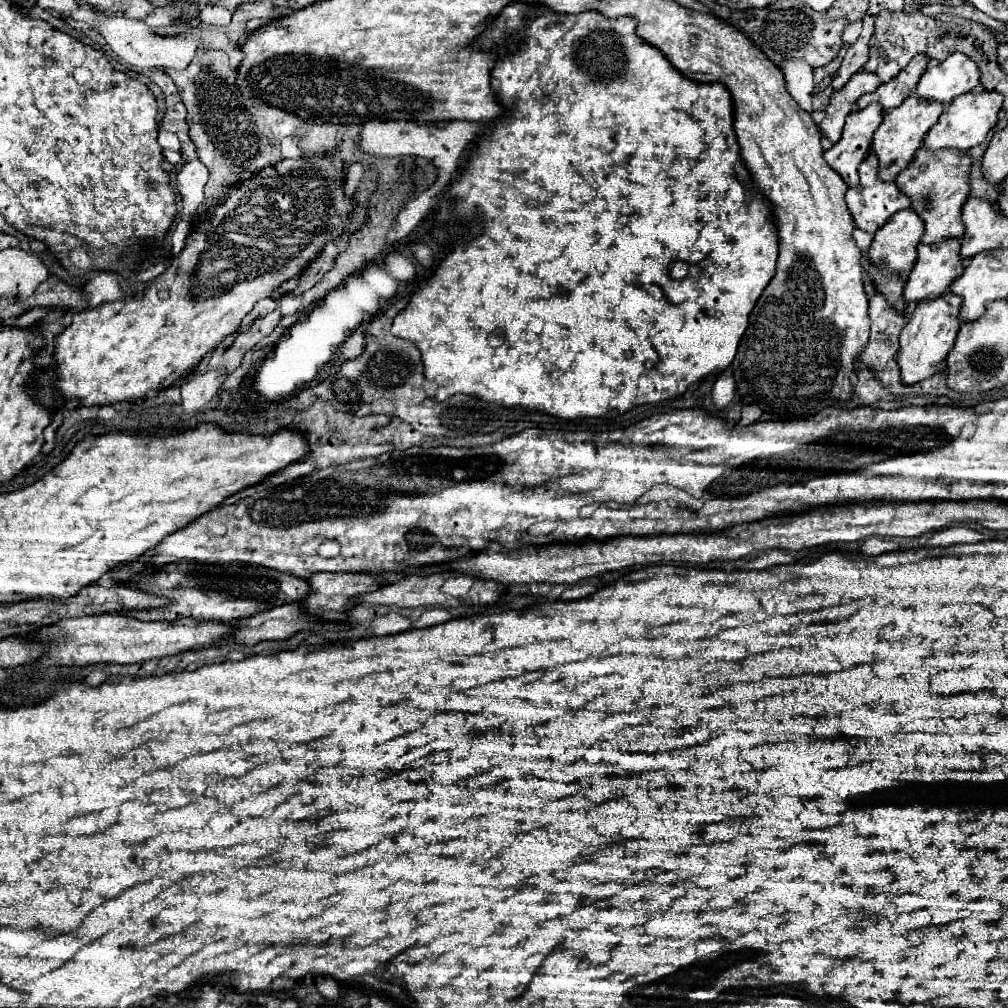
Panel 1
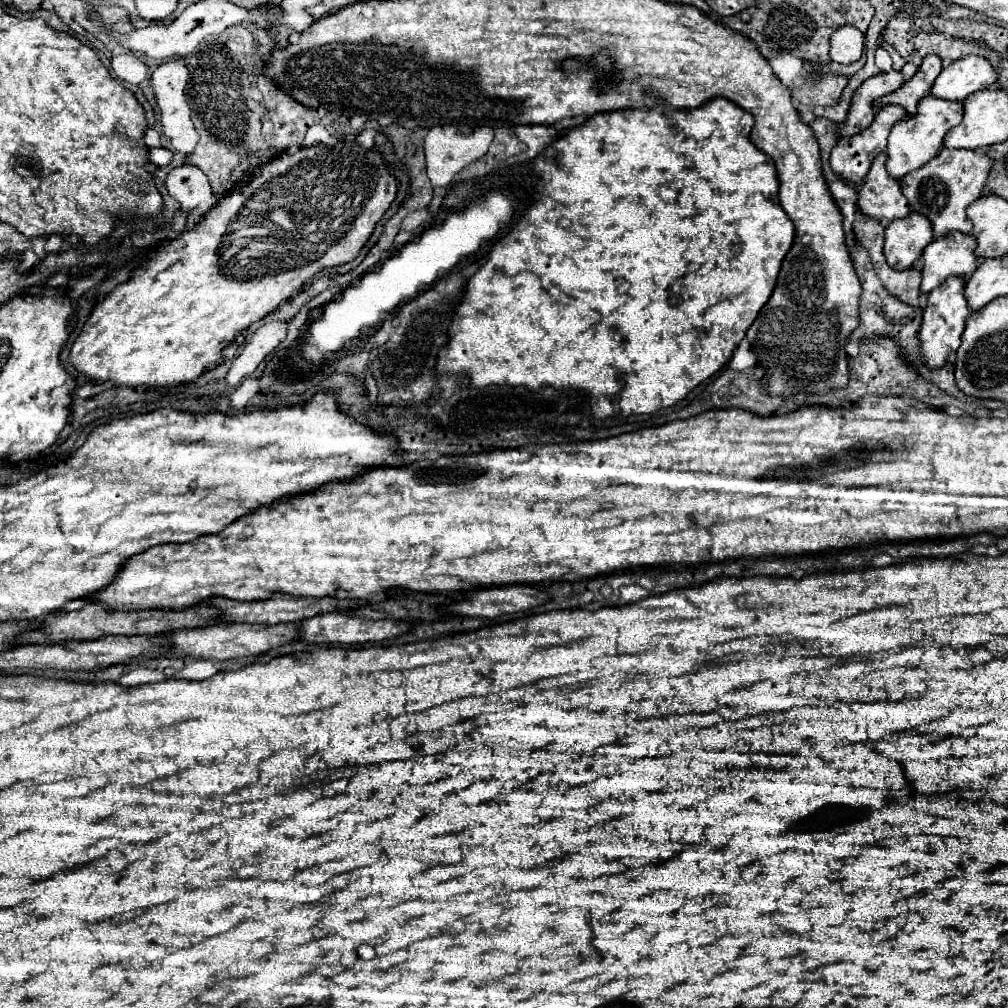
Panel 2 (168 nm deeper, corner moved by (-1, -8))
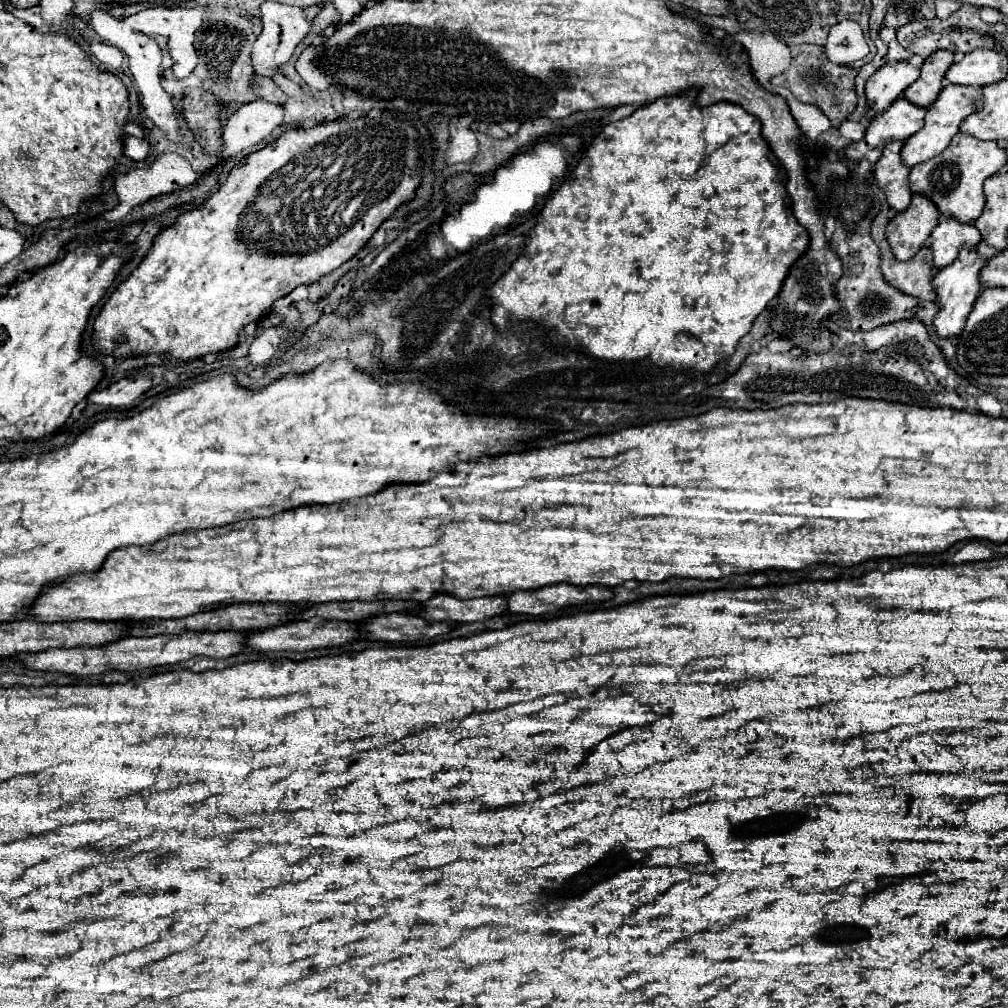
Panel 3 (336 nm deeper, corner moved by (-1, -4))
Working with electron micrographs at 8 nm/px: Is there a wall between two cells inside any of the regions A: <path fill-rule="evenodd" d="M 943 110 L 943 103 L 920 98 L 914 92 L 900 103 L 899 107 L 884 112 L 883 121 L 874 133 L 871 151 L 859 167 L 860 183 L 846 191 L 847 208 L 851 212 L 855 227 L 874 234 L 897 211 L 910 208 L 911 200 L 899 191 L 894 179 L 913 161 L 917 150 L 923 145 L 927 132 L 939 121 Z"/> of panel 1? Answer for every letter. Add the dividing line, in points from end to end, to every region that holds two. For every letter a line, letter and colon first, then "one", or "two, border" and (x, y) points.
A: two, border (870, 151), (878, 159), (878, 175), (885, 180), (893, 181)

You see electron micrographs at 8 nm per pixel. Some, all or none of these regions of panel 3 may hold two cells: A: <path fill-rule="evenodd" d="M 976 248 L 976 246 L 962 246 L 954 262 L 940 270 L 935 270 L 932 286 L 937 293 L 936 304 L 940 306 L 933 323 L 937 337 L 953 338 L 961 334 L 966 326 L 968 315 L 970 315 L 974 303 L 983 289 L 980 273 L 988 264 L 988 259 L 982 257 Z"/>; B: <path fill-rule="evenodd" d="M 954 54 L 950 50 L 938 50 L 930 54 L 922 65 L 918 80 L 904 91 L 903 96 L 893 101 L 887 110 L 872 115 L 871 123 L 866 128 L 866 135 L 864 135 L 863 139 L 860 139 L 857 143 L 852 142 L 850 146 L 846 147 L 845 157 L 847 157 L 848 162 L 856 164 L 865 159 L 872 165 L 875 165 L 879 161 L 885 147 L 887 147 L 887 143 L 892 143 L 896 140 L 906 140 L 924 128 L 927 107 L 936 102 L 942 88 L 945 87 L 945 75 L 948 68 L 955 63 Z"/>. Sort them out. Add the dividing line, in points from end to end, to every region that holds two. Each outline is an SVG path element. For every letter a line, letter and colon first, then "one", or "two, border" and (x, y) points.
A: one
B: two, border (903, 97), (915, 103), (926, 108)

